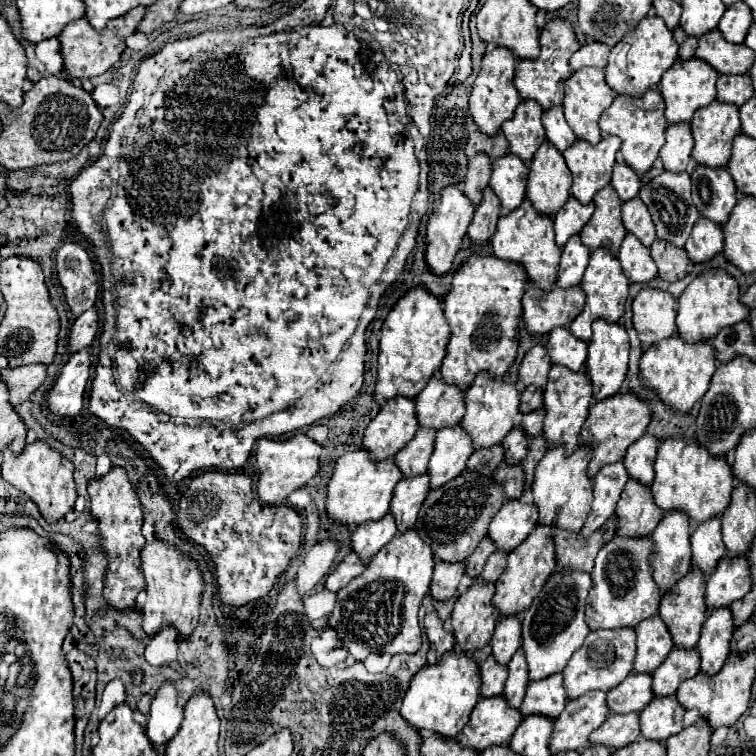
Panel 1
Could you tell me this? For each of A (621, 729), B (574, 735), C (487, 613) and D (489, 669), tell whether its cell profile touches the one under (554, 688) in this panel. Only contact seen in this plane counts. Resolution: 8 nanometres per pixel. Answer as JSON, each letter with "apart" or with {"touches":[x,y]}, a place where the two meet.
{"A":"apart","B":{"touches":[562,710]},"C":"apart","D":"apart"}

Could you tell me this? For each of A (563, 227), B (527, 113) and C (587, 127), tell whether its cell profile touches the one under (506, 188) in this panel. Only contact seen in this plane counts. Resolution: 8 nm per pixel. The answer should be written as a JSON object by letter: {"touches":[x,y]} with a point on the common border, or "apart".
{"A":"apart","B":{"touches":[518,156]},"C":"apart"}

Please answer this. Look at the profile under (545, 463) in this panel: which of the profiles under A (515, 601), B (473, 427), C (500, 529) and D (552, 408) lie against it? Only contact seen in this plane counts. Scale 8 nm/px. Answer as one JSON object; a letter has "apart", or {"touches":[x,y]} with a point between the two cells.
{"A":{"touches":[546,524]},"B":"apart","C":{"touches":[538,512]},"D":{"touches":[564,448]}}

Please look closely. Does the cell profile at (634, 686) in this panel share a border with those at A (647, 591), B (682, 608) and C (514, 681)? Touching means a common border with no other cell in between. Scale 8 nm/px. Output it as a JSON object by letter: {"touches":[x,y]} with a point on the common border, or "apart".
{"A":"apart","B":"apart","C":"apart"}

